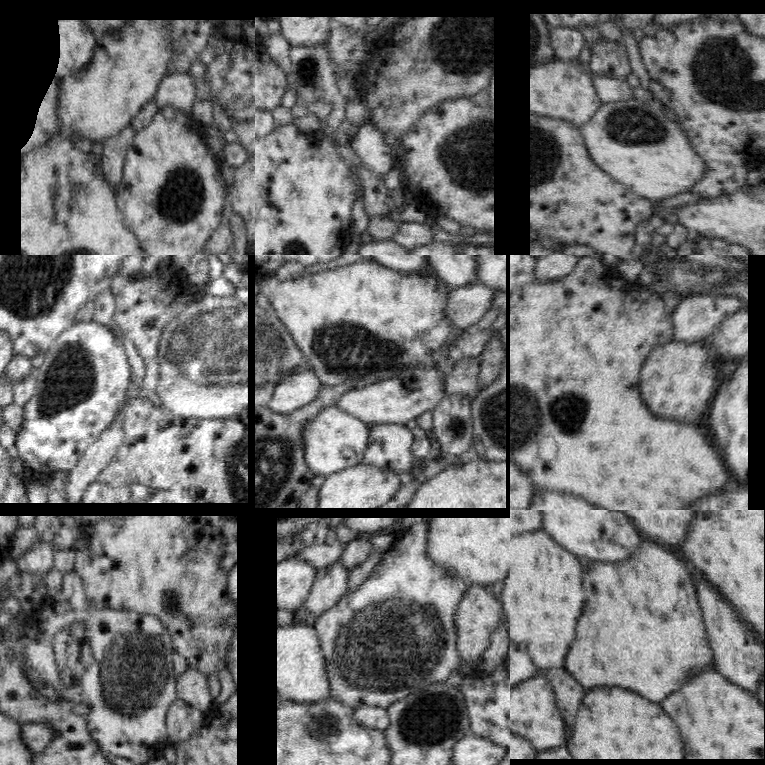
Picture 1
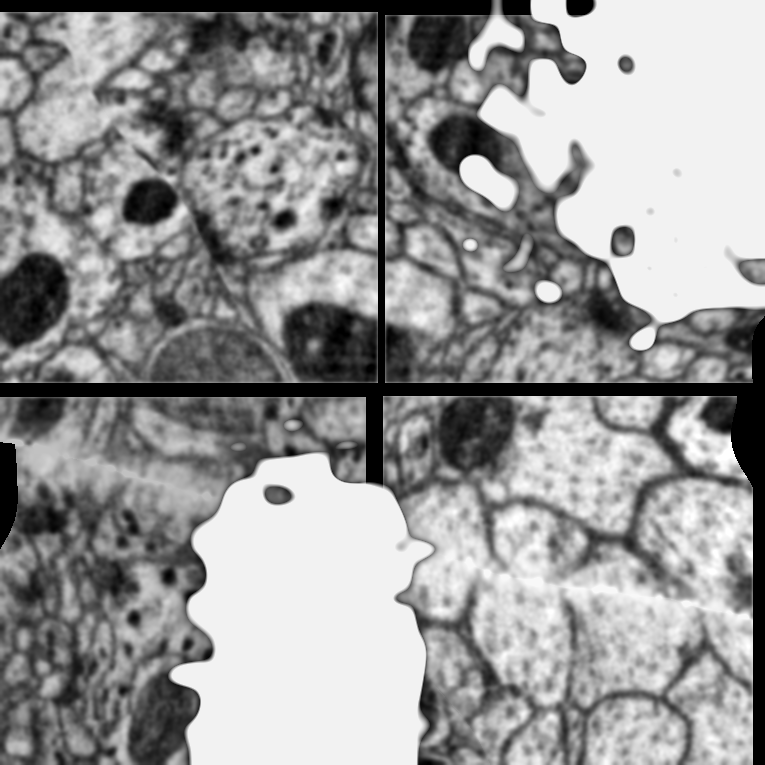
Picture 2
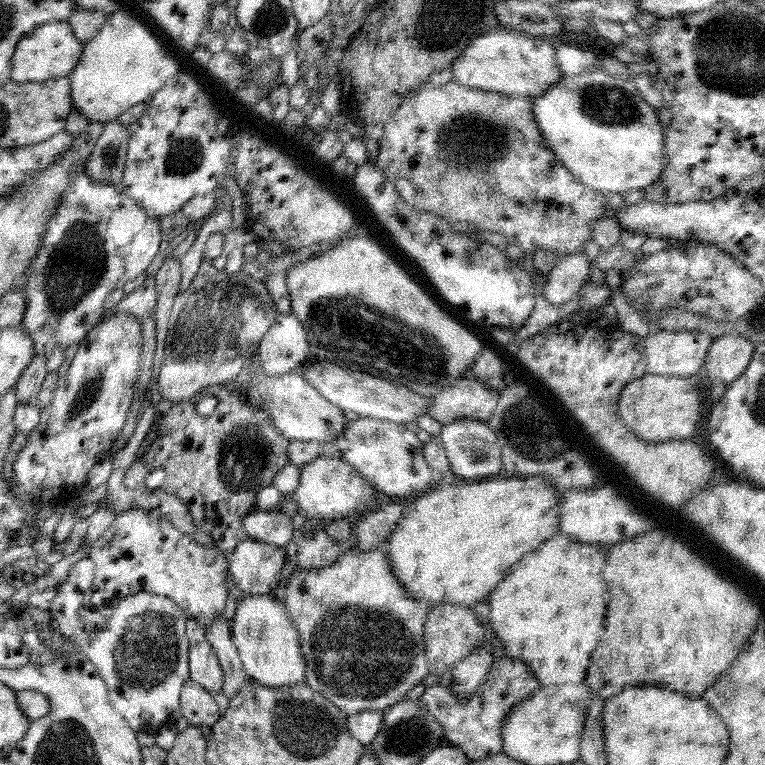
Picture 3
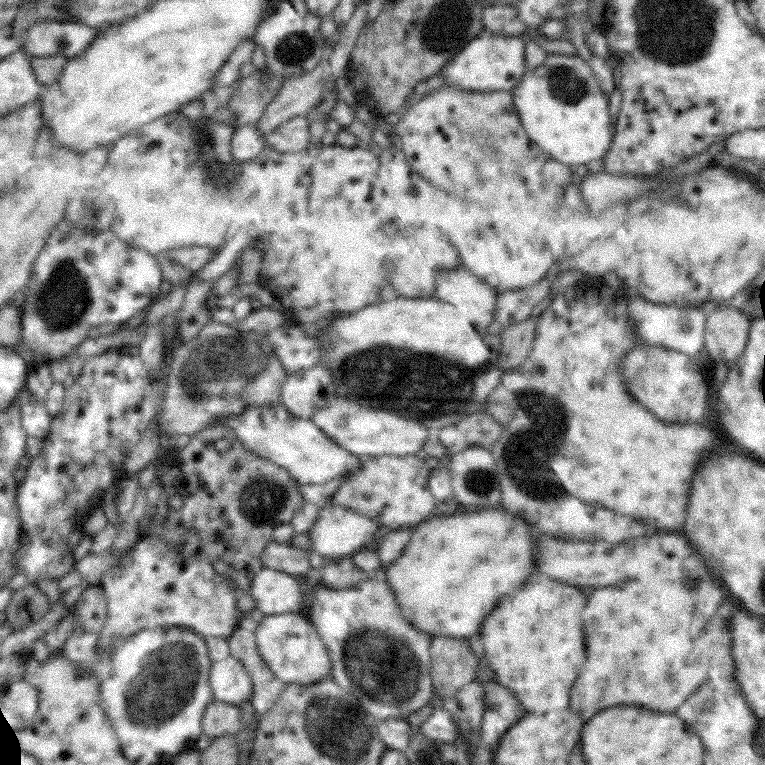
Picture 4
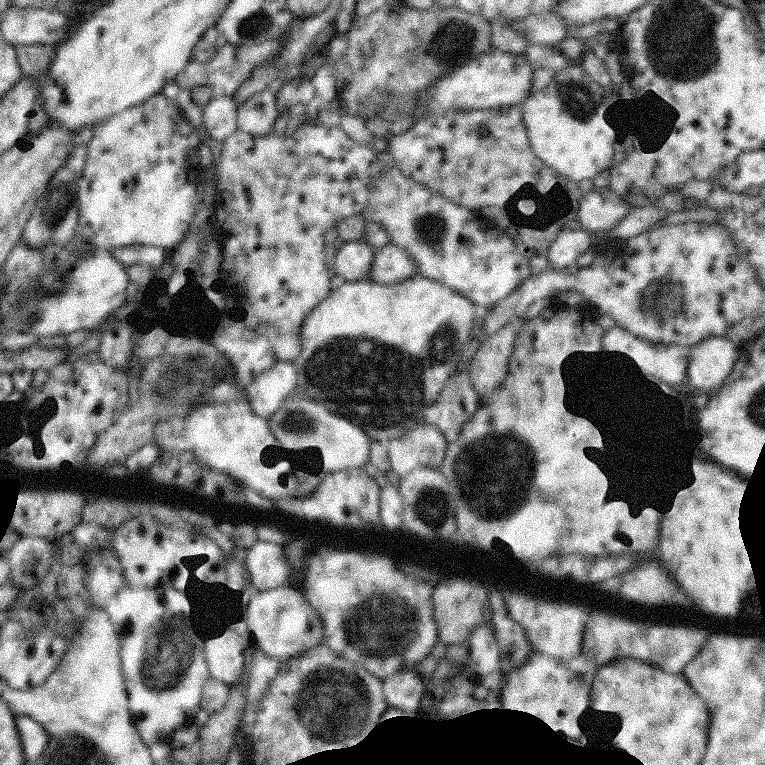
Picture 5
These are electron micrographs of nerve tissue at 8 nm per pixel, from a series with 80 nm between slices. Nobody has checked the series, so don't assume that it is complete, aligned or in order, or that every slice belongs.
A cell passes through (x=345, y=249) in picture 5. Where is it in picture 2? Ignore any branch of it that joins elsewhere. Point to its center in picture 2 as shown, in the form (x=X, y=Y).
(x=371, y=231)

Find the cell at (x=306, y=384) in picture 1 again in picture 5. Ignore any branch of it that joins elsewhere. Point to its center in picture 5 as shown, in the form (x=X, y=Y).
(x=266, y=394)

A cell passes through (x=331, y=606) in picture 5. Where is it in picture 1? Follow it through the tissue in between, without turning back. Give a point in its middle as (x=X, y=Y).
(x=391, y=636)

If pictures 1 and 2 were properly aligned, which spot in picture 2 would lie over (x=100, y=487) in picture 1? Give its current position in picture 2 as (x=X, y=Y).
(x=109, y=533)

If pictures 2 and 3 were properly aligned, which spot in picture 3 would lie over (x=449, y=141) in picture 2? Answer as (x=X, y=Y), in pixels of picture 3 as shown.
(x=453, y=135)

